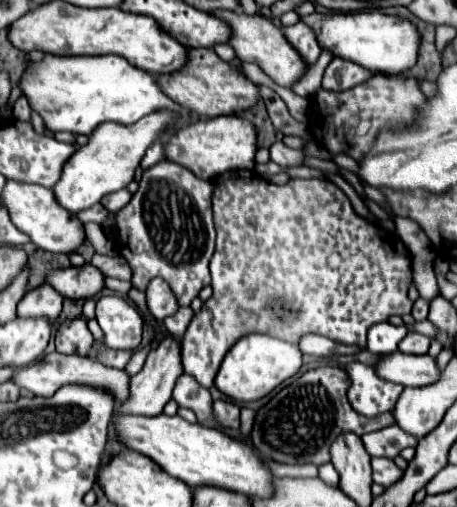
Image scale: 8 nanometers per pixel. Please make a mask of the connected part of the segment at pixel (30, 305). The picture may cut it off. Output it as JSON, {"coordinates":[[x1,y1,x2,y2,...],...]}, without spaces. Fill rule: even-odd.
{"coordinates":[[40,284,34,290,26,292,18,304,18,316,22,318,46,316,50,324,56,322,60,312,62,312,62,294,56,294,56,290,50,284]]}

